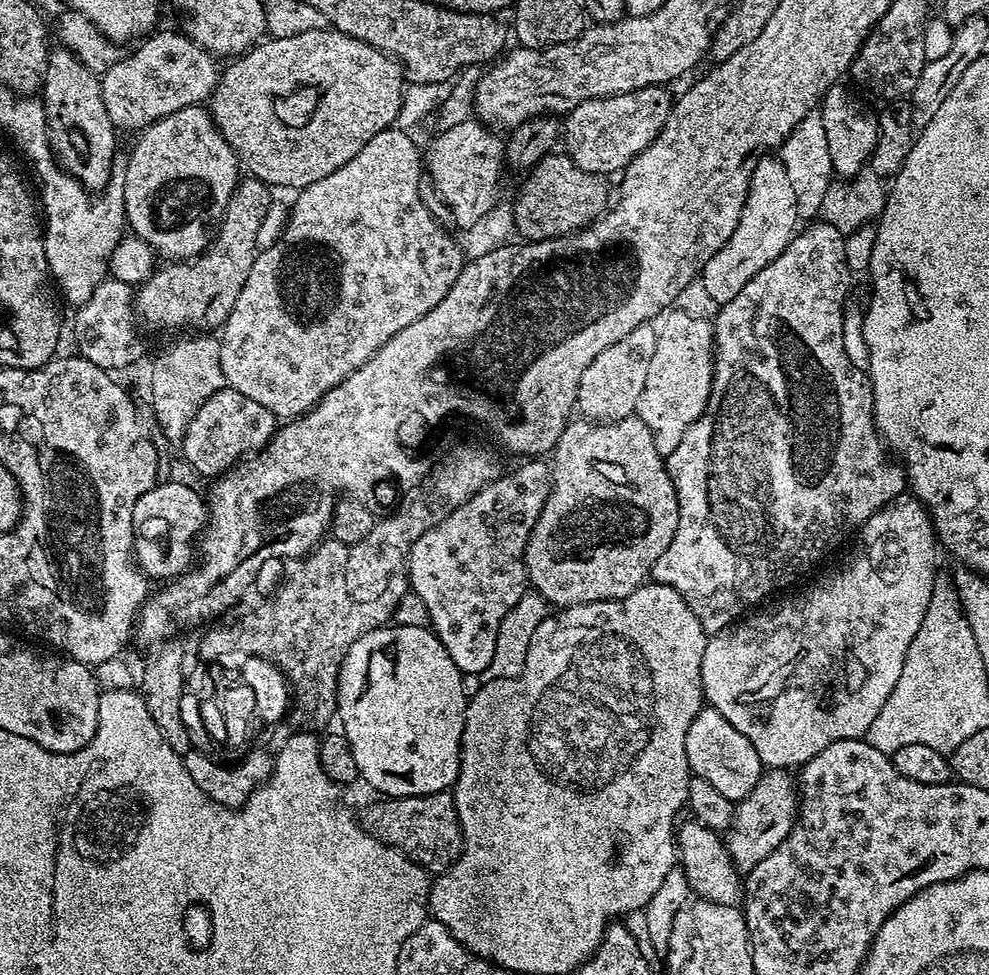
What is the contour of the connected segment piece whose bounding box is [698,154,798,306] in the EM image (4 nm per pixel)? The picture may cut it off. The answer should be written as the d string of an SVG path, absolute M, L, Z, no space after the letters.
M766 154L754 166L754 174L750 178L750 186L746 194L746 202L742 206L742 218L738 218L738 226L734 226L734 234L726 238L722 250L706 262L704 271L700 273L699 283L704 283L704 292L713 300L716 306L730 302L735 298L774 258L790 246L792 237L798 231L798 217L796 215L796 199L794 198L794 185L790 182L790 173L786 170L779 155Z

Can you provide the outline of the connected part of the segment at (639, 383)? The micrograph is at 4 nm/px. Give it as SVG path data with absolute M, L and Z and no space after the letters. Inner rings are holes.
M651 323L638 326L626 334L626 338L618 338L614 346L606 346L586 370L582 370L582 382L578 382L576 403L579 411L593 422L621 420L633 415L638 406L638 398L642 398L642 386L646 386L646 373L650 370L650 358L654 358L656 330Z

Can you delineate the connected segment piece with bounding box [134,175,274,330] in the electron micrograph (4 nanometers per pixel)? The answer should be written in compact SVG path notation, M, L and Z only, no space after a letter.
M245 175L237 180L236 189L224 211L210 243L195 260L168 262L157 267L149 280L134 292L134 311L141 321L157 320L168 328L219 329L226 322L242 286L254 266L258 245L258 230L266 210L274 202L274 192L258 178Z

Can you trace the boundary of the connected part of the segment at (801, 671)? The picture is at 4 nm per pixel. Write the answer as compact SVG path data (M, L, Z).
M911 494L896 496L890 502L886 502L886 506L878 509L858 529L855 540L852 557L849 558L848 564L842 565L837 572L828 572L825 576L818 577L813 584L806 585L801 592L786 597L781 602L780 609L761 607L747 618L733 622L721 632L713 632L708 637L708 645L702 654L704 699L711 707L718 710L718 714L722 714L722 718L726 718L726 722L730 722L730 726L734 726L734 730L738 730L738 734L742 734L752 743L754 750L758 750L761 765L768 768L796 770L834 742L864 738L867 730L870 729L870 724L885 705L890 692L894 690L894 686L898 685L899 674L902 672L911 639L918 633L918 628L926 617L926 608L930 603L930 594L938 571L938 565L936 565L938 541L936 530L932 527L932 518L928 514L928 509L924 507L924 503Z

